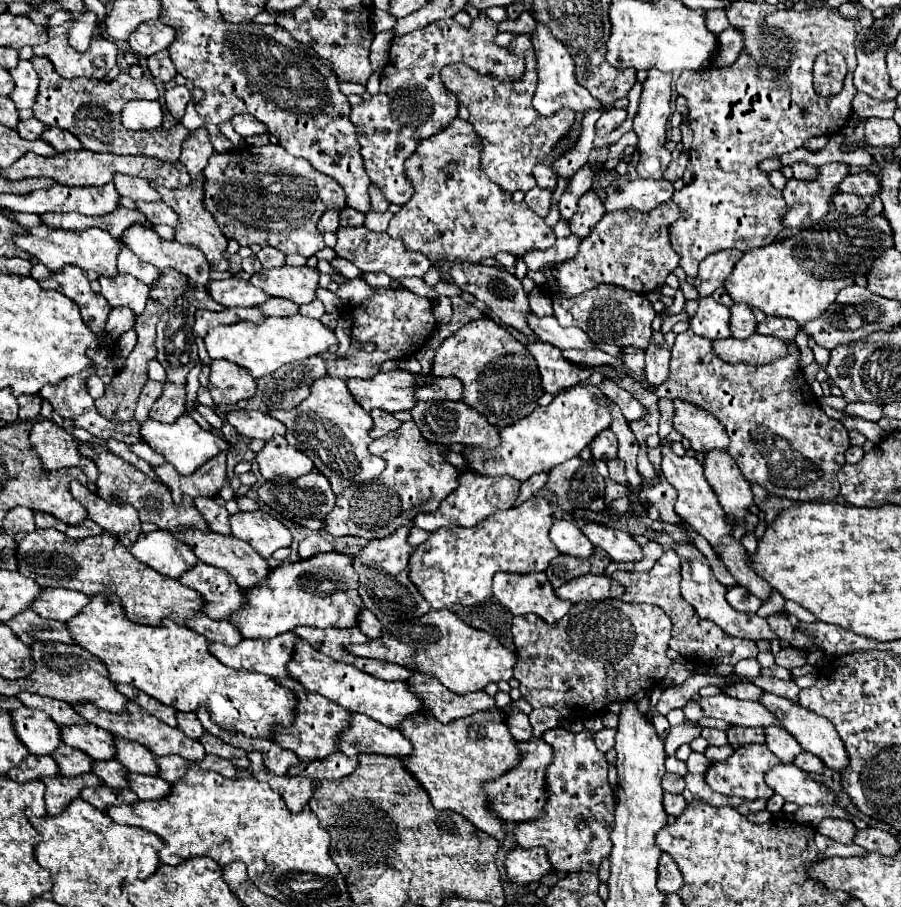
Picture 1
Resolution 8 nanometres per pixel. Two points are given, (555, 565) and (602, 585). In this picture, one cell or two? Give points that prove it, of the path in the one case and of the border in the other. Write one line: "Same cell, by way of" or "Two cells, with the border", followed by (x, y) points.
Two cells, with the border (555, 589), (558, 589), (560, 586), (562, 586), (562, 584), (565, 584), (566, 582), (573, 580), (574, 578), (591, 573)

